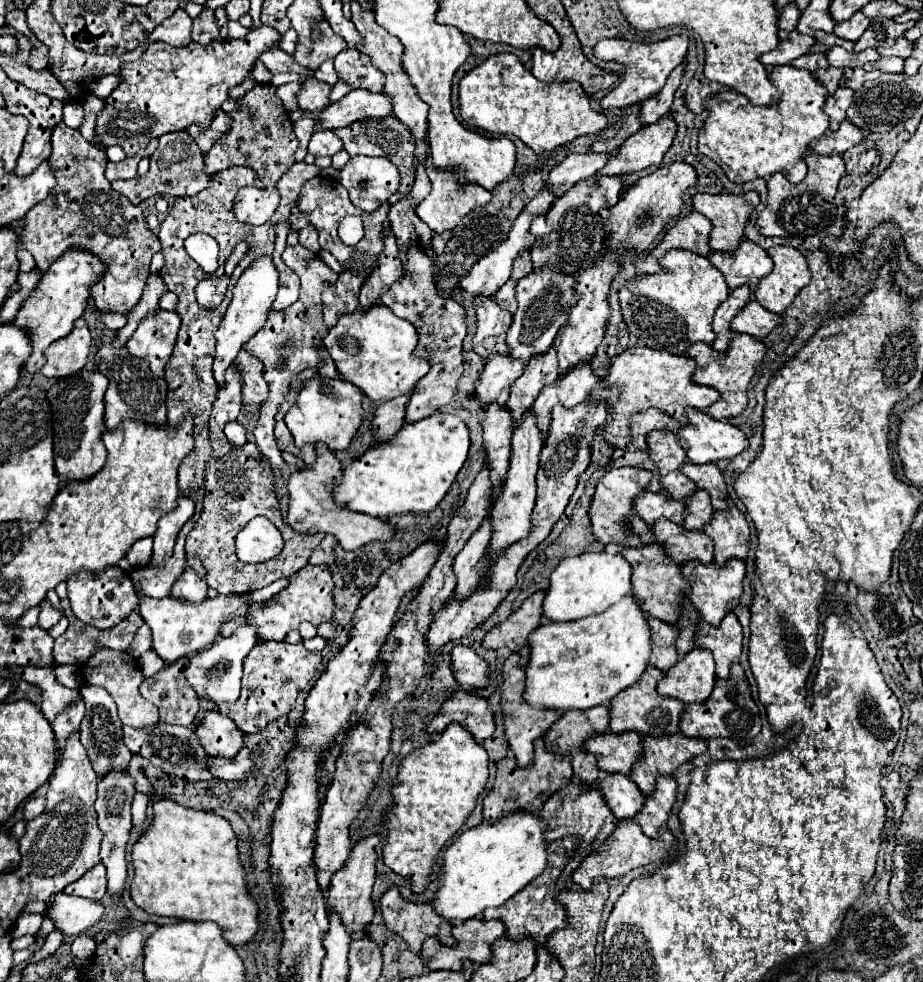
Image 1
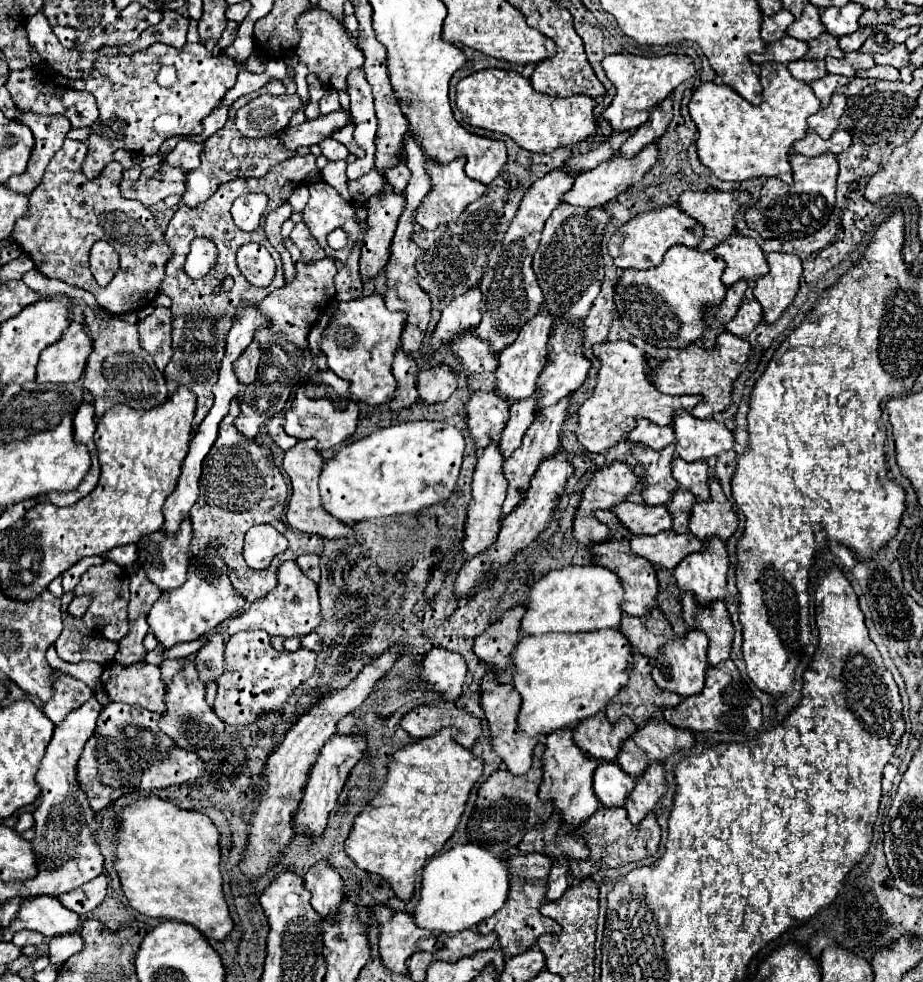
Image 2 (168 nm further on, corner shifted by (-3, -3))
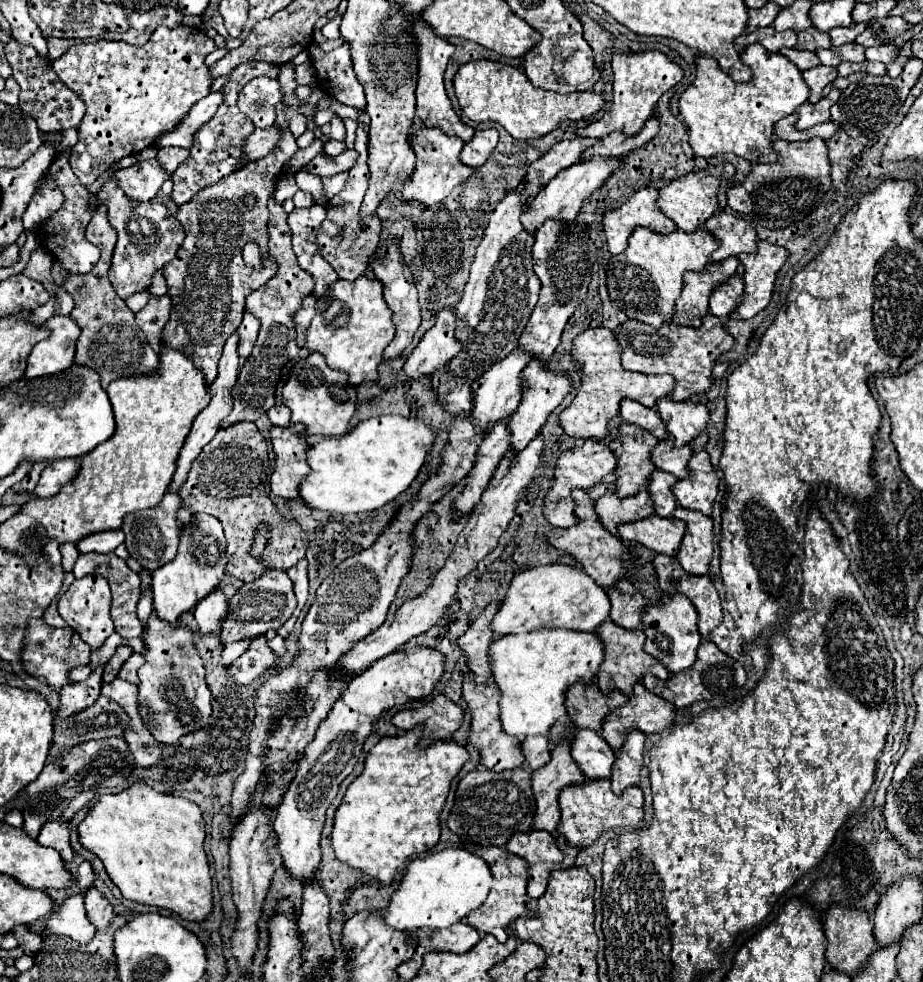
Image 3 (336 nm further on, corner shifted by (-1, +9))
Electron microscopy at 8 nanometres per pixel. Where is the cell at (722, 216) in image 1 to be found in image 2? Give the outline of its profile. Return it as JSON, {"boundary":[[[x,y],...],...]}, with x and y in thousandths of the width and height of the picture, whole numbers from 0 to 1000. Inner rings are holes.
{"boundary":[[[743,193],[735,202],[735,212],[763,230],[763,240],[754,253],[758,257],[765,257],[795,236],[795,218],[800,216],[802,208],[797,196]]]}

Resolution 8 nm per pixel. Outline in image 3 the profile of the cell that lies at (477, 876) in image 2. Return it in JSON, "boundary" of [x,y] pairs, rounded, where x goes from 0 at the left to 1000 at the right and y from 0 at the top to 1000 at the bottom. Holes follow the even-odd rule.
{"boundary":[[[481,864],[477,868],[466,868],[442,880],[433,904],[427,908],[414,931],[423,943],[440,949],[449,949],[457,943],[485,945],[524,921],[533,898],[535,892],[531,882],[505,864]]]}

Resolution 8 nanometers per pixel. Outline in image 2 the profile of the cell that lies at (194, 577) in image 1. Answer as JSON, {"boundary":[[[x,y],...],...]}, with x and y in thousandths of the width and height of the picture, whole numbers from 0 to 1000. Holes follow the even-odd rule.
{"boundary":[[[197,530],[195,538],[191,544],[182,546],[180,540],[171,540],[167,544],[154,546],[150,550],[150,574],[156,578],[158,587],[176,601],[186,601],[193,599],[202,593],[202,582],[204,582],[204,556],[206,556],[206,548],[208,548],[208,538],[206,538],[206,530]]]}

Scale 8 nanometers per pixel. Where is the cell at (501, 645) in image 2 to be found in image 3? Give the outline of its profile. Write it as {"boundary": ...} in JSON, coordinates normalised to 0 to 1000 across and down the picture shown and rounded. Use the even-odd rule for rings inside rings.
{"boundary":[[[531,613],[524,623],[509,635],[509,640],[496,650],[496,658],[507,668],[507,678],[516,686],[518,697],[533,692],[531,680],[531,656],[535,654],[535,644],[531,642],[531,631],[542,621],[542,613]]]}

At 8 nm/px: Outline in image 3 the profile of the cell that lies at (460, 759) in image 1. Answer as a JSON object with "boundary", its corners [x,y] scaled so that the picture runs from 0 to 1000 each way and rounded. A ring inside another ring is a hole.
{"boundary":[[[449,739],[446,743],[414,752],[401,764],[394,776],[394,786],[377,800],[371,819],[366,821],[362,831],[360,862],[366,876],[392,886],[394,890],[412,896],[414,900],[425,900],[429,888],[436,886],[444,874],[455,872],[468,862],[472,862],[477,853],[477,827],[483,819],[488,798],[496,790],[501,780],[509,774],[507,764],[488,754],[475,754],[464,762],[455,762],[457,745],[457,739]]]}

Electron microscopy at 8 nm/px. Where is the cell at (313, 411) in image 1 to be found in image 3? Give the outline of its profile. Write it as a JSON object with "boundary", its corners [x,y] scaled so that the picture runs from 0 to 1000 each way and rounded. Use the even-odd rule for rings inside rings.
{"boundary":[[[338,358],[332,367],[316,373],[314,385],[308,391],[308,411],[316,418],[314,432],[329,432],[334,442],[371,444],[386,415],[386,395],[377,389],[377,383],[368,377],[360,377],[349,360]]]}

